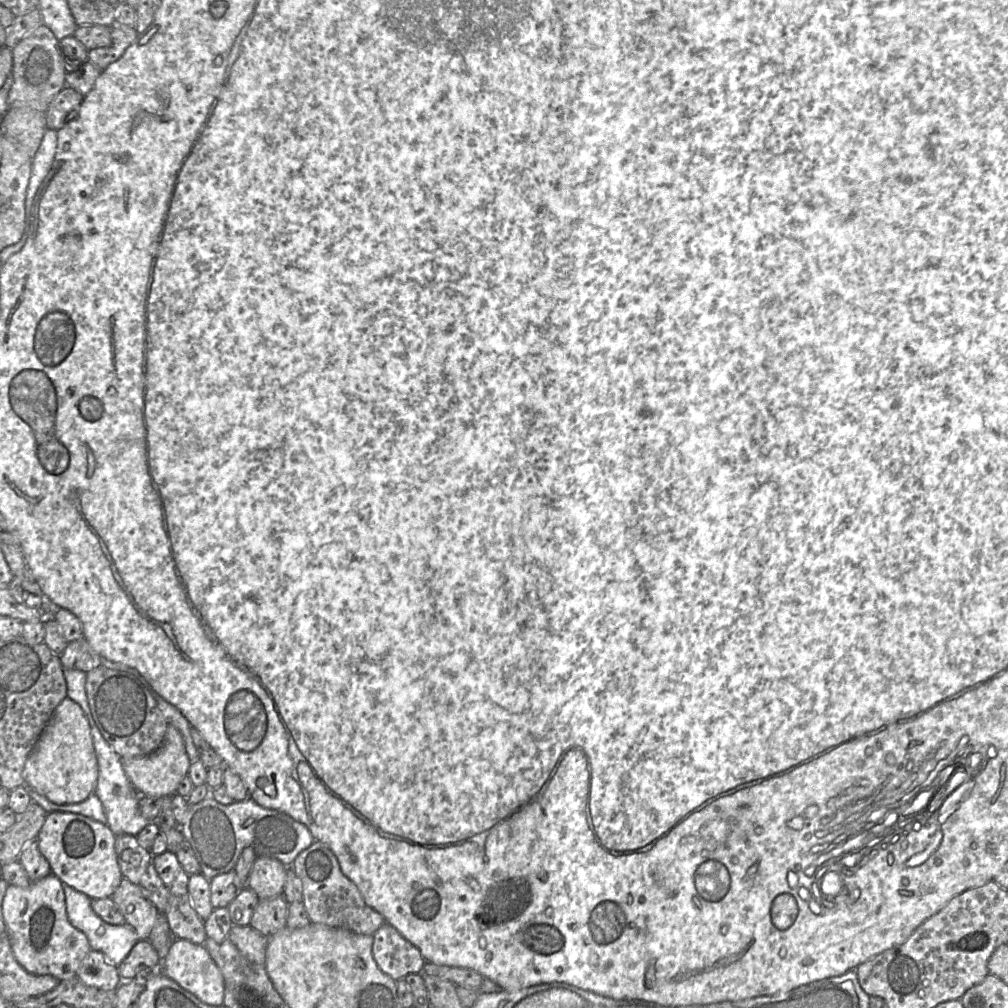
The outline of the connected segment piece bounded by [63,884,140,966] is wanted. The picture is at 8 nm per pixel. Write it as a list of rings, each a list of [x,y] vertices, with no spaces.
[[[67,884],[63,889],[69,922],[85,934],[91,950],[103,953],[112,965],[119,966],[140,940],[134,928],[128,923],[106,923],[92,909],[91,898]]]

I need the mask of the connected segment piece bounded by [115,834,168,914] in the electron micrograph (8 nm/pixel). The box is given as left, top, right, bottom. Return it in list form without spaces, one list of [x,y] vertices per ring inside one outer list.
[[[124,834],[116,836],[115,852],[122,876],[137,885],[144,898],[163,914],[168,890],[156,872],[151,851],[140,846],[136,836]]]

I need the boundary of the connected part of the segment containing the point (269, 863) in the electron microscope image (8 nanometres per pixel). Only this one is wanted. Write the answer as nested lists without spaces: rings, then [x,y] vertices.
[[[256,857],[248,877],[247,887],[253,890],[259,900],[283,896],[286,867],[271,857]]]

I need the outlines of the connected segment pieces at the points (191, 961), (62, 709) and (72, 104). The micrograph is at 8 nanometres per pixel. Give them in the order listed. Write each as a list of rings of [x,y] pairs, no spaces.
[[[176,938],[163,958],[163,973],[183,989],[210,1006],[222,1006],[224,1001],[223,975],[205,946]]]
[[[66,697],[54,710],[26,760],[23,770],[24,786],[35,790],[55,804],[75,804],[94,793],[98,773],[98,762],[88,720],[81,707]]]
[[[65,86],[46,111],[47,128],[56,131],[61,129],[77,112],[83,99],[80,92]]]

